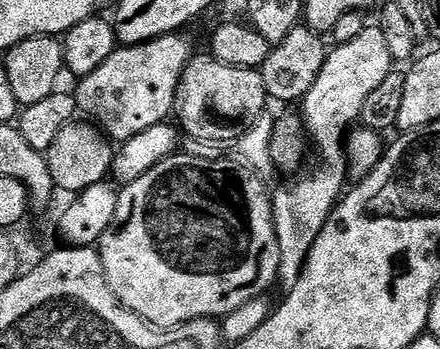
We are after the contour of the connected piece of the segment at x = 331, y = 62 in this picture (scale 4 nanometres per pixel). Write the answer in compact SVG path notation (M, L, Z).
M380 27L364 28L353 40L348 40L327 53L317 80L302 99L303 123L311 143L316 143L316 152L320 157L313 162L312 172L305 176L297 175L293 184L282 185L270 196L280 247L278 280L281 285L284 283L285 289L293 288L298 282L322 226L326 226L330 214L345 195L344 183L350 180L348 158L345 155L346 137L353 125L360 120L360 111L366 98L370 98L370 94L374 94L374 90L378 90L382 82L386 82L393 70L390 46L386 46L386 38Z

